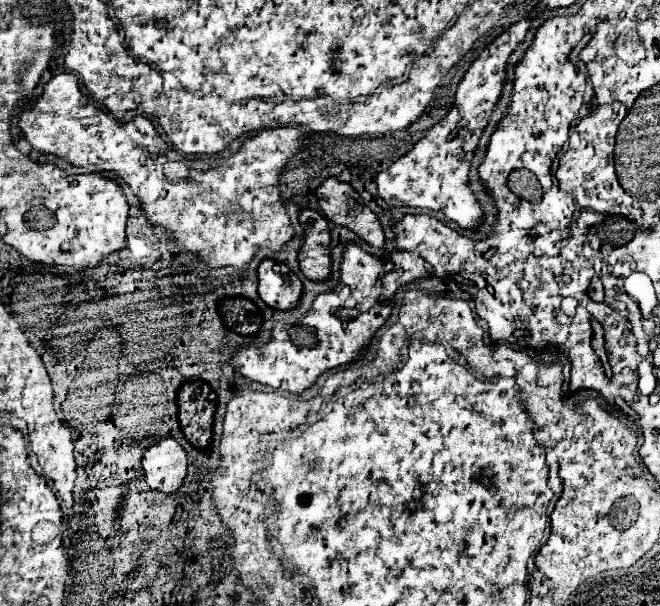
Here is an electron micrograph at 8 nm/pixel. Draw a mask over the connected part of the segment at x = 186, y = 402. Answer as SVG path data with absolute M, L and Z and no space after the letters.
M203 381L185 383L177 395L179 423L195 449L205 451L213 441L213 417L217 407L215 391Z

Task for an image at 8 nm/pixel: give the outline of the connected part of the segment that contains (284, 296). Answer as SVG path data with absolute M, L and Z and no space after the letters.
M265 259L259 265L259 295L269 307L291 311L297 307L301 293L303 283L287 265L271 259Z

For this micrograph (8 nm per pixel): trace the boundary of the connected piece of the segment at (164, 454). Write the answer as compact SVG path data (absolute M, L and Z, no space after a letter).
M165 437L147 449L143 469L151 489L167 495L177 493L187 475L187 453L175 439Z

